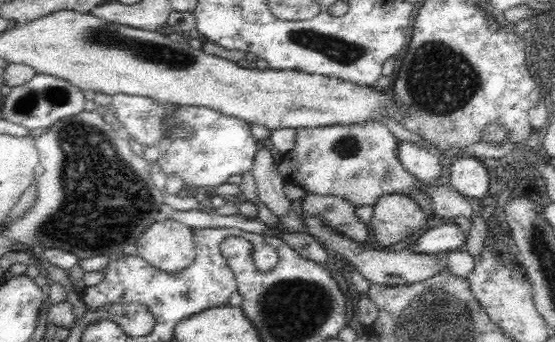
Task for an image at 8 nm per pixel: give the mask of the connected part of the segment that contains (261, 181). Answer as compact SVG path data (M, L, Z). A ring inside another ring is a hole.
M258 148L254 155L252 171L256 179L257 194L267 209L278 218L289 214L292 211L292 201L283 190L285 179L273 164L273 158L267 150Z

